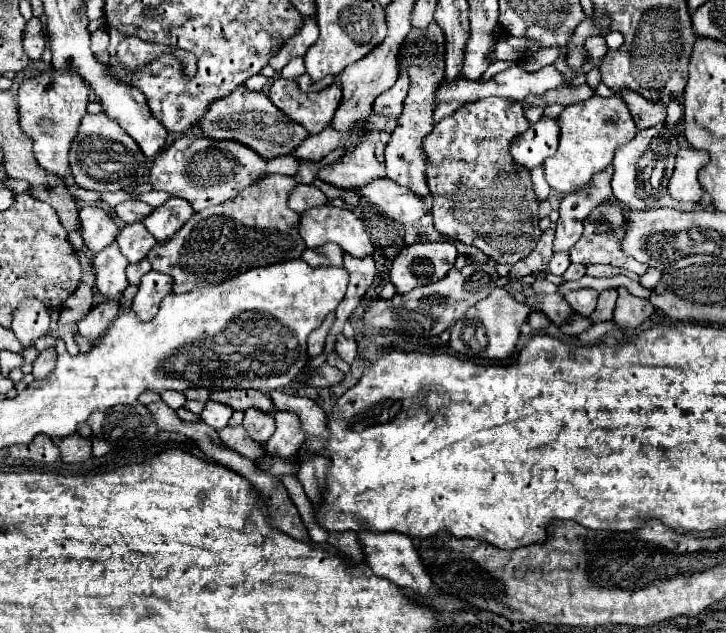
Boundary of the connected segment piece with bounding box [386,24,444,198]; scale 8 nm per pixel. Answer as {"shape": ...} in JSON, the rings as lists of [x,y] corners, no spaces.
{"shape":[[[430,24],[426,30],[414,28],[406,42],[400,48],[400,68],[410,74],[410,92],[404,100],[404,112],[398,120],[398,128],[392,132],[392,138],[386,146],[386,176],[400,186],[412,188],[414,194],[420,194],[422,198],[428,194],[426,178],[424,178],[424,152],[422,152],[422,138],[424,134],[432,132],[432,112],[436,108],[434,104],[434,92],[442,82],[444,76],[444,62],[442,62],[442,34],[436,24]]]}

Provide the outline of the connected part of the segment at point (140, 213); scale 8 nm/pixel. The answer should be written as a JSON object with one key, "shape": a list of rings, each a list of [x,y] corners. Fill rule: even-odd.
{"shape":[[[126,200],[126,202],[120,202],[116,208],[114,208],[116,216],[122,218],[126,224],[132,224],[132,222],[138,222],[142,220],[144,216],[148,216],[152,212],[152,206],[148,206],[146,202],[140,202],[140,200]]]}

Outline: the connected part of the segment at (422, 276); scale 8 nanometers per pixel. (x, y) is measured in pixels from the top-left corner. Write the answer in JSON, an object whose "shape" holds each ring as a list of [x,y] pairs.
{"shape":[[[452,242],[402,246],[392,262],[390,280],[400,294],[406,294],[418,286],[444,278],[444,274],[454,266],[456,256],[458,252]]]}

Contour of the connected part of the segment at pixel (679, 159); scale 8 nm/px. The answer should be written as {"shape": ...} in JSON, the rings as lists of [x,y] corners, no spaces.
{"shape":[[[680,148],[676,154],[674,174],[668,182],[668,192],[676,200],[698,202],[703,194],[703,189],[698,182],[699,170],[707,164],[709,155],[705,151],[694,148]]]}

